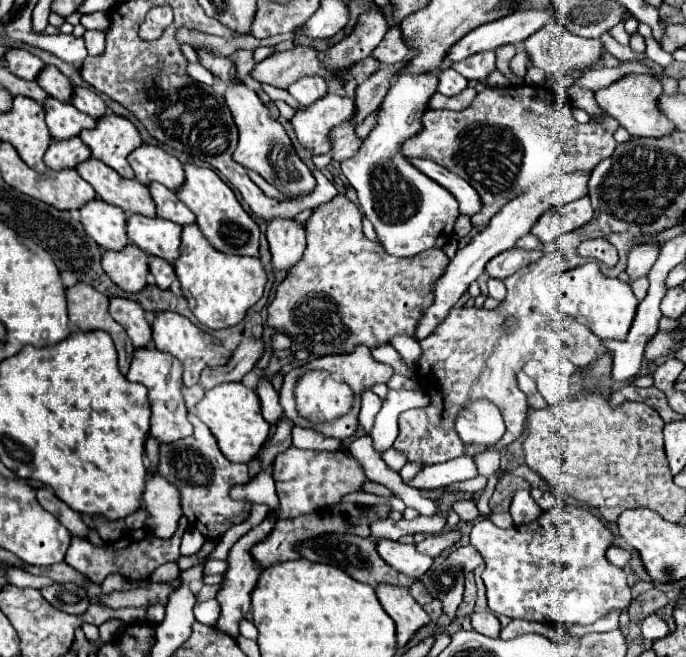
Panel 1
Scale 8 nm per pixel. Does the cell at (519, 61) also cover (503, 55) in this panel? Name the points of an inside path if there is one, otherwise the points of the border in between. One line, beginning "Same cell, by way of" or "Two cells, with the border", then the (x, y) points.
Two cells, with the border (519, 47), (517, 49), (517, 54), (510, 60), (509, 67), (511, 70), (511, 75), (513, 75), (513, 77), (524, 80)

